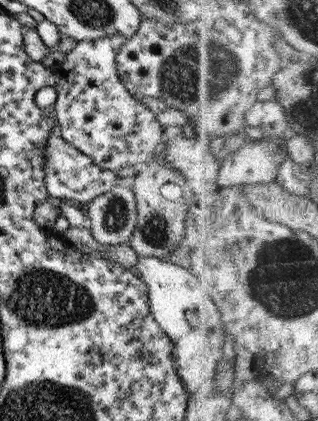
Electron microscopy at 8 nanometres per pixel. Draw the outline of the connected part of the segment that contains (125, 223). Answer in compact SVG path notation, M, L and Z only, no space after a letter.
M114 185L84 206L92 238L102 244L127 244L136 227L135 196L128 188Z

